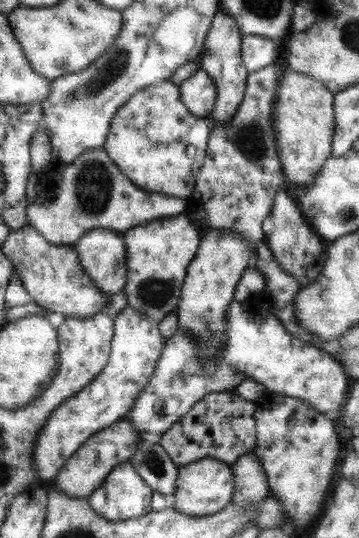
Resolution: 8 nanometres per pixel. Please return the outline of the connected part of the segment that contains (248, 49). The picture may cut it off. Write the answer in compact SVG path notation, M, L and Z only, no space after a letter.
M246 35L241 38L241 58L247 73L273 65L281 45L272 39Z

